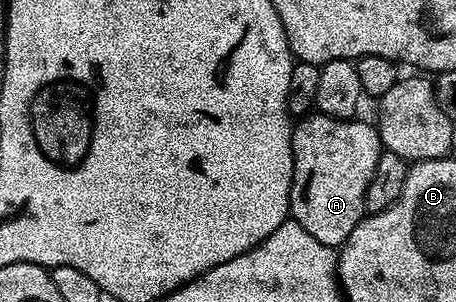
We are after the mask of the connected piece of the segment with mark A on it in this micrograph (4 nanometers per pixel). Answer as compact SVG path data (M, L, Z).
M307 114L293 125L292 154L294 155L294 173L290 187L290 216L316 242L324 242L324 246L337 249L356 230L356 226L367 215L364 194L368 190L368 182L372 182L372 170L376 170L376 162L384 151L382 139L378 136L377 127L373 123L365 124L362 118L353 120L337 120L321 114Z

